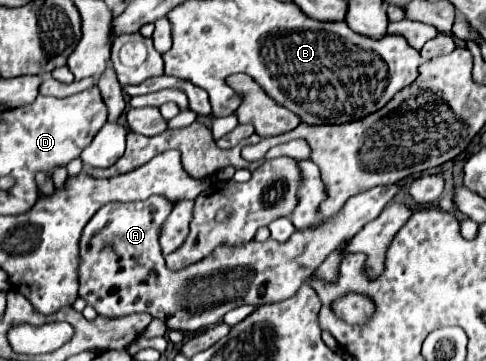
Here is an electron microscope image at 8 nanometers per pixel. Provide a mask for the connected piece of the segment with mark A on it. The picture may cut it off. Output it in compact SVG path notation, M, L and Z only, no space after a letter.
M402 183L374 187L346 201L342 211L318 229L296 231L286 243L268 239L266 243L250 241L242 249L216 249L206 257L208 261L198 261L198 265L190 265L190 269L182 269L180 273L166 269L158 245L158 229L170 215L172 203L158 195L136 203L114 201L98 209L82 231L78 295L100 315L122 317L144 311L162 319L168 329L182 333L208 329L220 323L228 311L244 303L262 305L292 297L330 251L354 237L362 225L374 221L402 189Z

